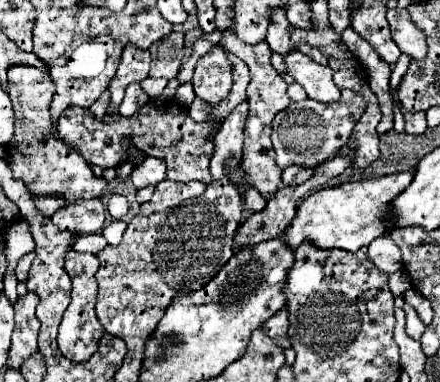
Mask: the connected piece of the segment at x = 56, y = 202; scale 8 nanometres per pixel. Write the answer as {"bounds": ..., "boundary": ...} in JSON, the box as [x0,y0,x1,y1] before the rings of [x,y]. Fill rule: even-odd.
{"bounds":[31,194,63,218],"boundary":[[[31,194],[31,198],[35,202],[35,208],[47,218],[51,218],[63,206],[63,200],[59,198],[35,198],[35,194]]]}

